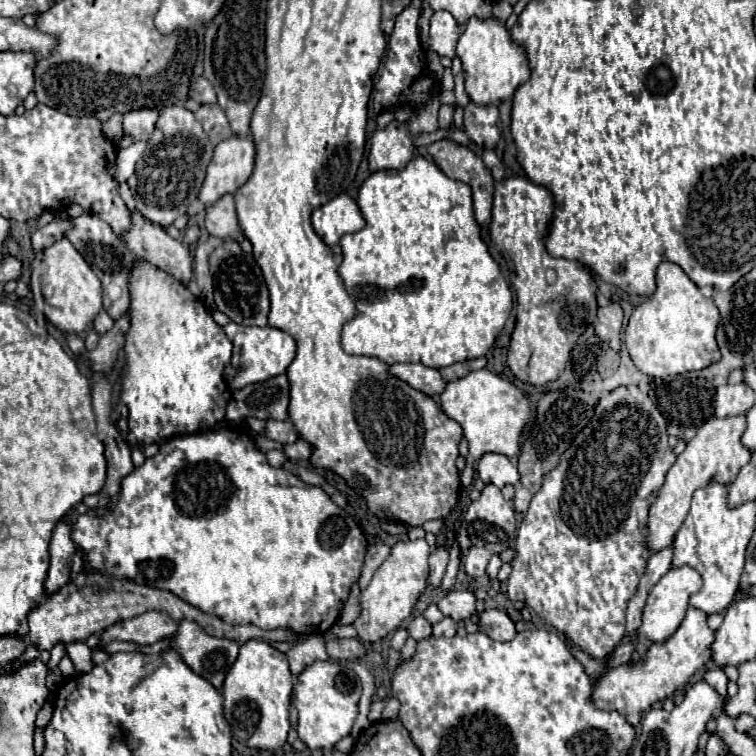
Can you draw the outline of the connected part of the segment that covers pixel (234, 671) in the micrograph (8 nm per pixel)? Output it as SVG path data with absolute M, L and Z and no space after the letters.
M251 639L239 649L239 657L229 669L221 693L225 697L225 719L241 745L275 751L285 745L289 733L293 677L287 655L267 641Z

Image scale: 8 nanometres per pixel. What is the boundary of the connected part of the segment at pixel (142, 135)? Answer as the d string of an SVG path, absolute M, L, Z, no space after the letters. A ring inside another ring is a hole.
M139 109L139 111L129 111L123 117L123 131L125 135L133 137L135 141L149 139L153 135L155 123L157 123L157 109Z

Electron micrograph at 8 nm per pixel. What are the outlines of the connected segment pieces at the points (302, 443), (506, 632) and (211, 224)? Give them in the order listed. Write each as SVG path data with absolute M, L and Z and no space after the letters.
M299 439L299 441L295 441L293 445L285 445L285 447L283 447L283 453L287 455L287 459L293 459L293 461L309 459L311 453L313 453L313 447L311 447L305 439Z
M499 609L483 611L483 615L479 619L479 629L485 635L489 635L493 641L511 641L517 635L515 625L509 619L509 615Z
M223 195L217 203L205 207L205 229L215 237L233 237L241 241L241 229L237 225L233 195Z

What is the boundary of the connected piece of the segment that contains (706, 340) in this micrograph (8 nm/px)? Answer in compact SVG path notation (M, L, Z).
M663 261L657 267L657 289L655 293L645 299L639 307L633 309L633 315L629 317L629 325L625 329L625 345L629 349L629 355L637 369L649 377L667 377L667 375L681 375L689 371L705 369L721 359L715 331L719 325L719 309L713 303L711 297L705 297L701 289L689 279L689 275L675 263Z

